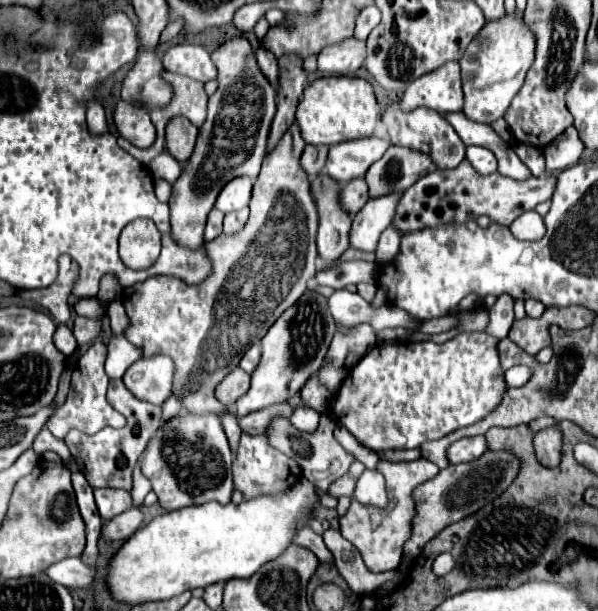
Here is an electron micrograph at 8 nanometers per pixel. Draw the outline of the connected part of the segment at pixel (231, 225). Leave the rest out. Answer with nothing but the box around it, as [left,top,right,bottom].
[223,207,249,235]

